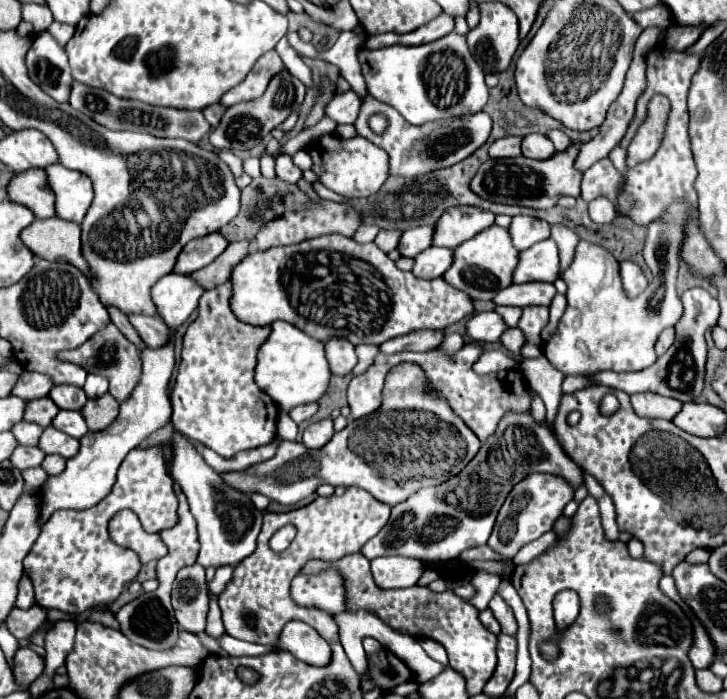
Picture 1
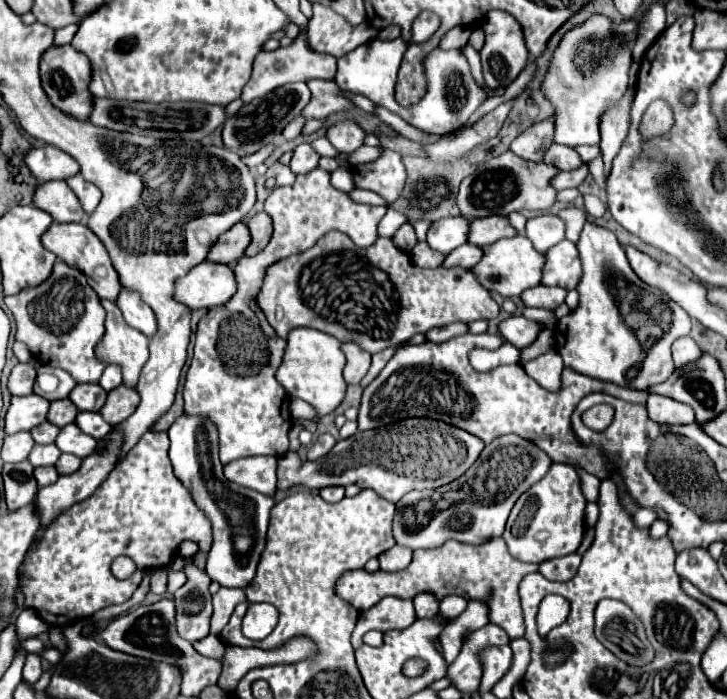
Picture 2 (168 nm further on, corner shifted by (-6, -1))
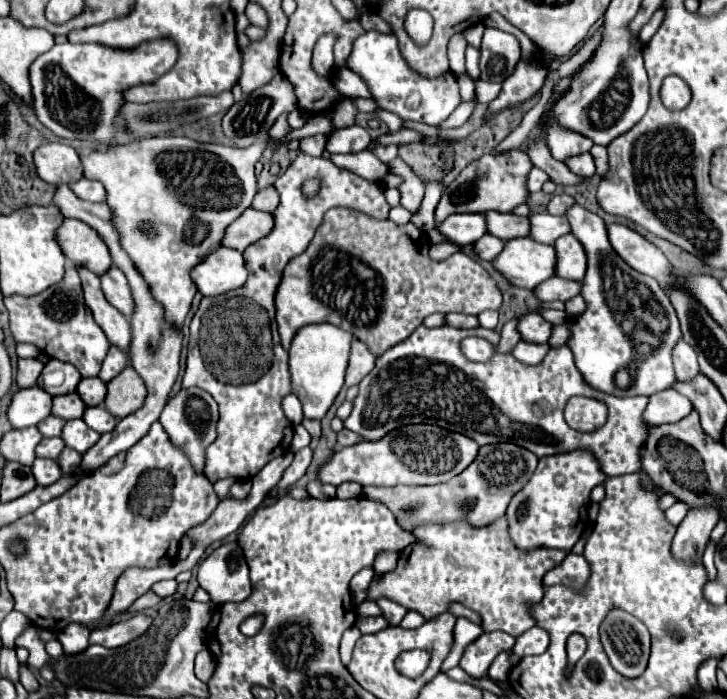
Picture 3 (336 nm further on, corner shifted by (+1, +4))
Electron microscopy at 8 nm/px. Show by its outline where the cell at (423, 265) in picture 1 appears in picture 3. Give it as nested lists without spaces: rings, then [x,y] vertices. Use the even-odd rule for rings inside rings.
[[[486,234],[486,236],[482,236],[482,240],[474,242],[474,252],[482,260],[492,260],[502,248],[504,248],[504,242],[490,236],[490,234]]]

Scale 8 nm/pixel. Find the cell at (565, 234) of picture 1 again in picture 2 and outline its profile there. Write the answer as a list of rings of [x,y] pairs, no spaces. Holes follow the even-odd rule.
[[[577,207],[561,209],[557,215],[565,221],[565,227],[567,227],[567,239],[575,243],[577,237],[579,237],[579,233],[581,233],[581,229],[583,229],[583,225],[585,225],[585,221],[587,221],[587,215],[585,215],[581,209],[577,209]]]

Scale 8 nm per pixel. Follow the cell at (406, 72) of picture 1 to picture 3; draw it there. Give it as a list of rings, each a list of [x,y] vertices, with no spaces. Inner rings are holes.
[[[376,30],[364,32],[360,38],[354,40],[354,48],[346,60],[346,68],[350,68],[354,74],[362,76],[366,80],[366,86],[370,88],[372,100],[388,110],[400,116],[402,120],[416,120],[430,126],[442,124],[462,102],[458,92],[458,80],[456,74],[444,72],[442,76],[434,80],[420,78],[416,72],[408,68],[406,62],[402,62],[402,56],[398,52],[398,40],[394,34],[382,34]],[[442,104],[448,104],[448,108],[442,110]]]

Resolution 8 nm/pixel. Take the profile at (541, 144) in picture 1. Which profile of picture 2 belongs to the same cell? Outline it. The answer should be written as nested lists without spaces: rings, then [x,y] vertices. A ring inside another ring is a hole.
[[[553,143],[553,145],[547,149],[547,153],[545,153],[545,163],[557,167],[559,171],[571,171],[571,169],[577,169],[577,167],[585,165],[583,159],[577,155],[575,149],[565,147],[565,145],[557,145],[557,143]]]

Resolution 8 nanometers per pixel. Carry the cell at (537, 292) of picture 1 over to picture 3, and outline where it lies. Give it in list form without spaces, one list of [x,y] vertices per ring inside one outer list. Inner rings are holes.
[[[552,276],[550,280],[544,280],[542,284],[538,284],[538,288],[534,288],[534,294],[542,302],[556,300],[566,302],[572,296],[580,294],[580,282],[572,282],[572,280],[564,280],[564,278]]]

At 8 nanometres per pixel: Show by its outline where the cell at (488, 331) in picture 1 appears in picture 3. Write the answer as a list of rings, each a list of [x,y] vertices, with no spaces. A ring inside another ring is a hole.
[[[528,312],[518,318],[518,334],[524,342],[536,342],[544,344],[550,338],[552,324],[546,322],[538,312]]]

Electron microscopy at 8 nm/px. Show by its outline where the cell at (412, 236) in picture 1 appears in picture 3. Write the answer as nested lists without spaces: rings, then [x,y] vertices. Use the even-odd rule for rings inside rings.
[[[484,214],[482,216],[448,216],[438,226],[438,232],[446,240],[458,246],[468,246],[486,234],[486,220],[484,220]]]

